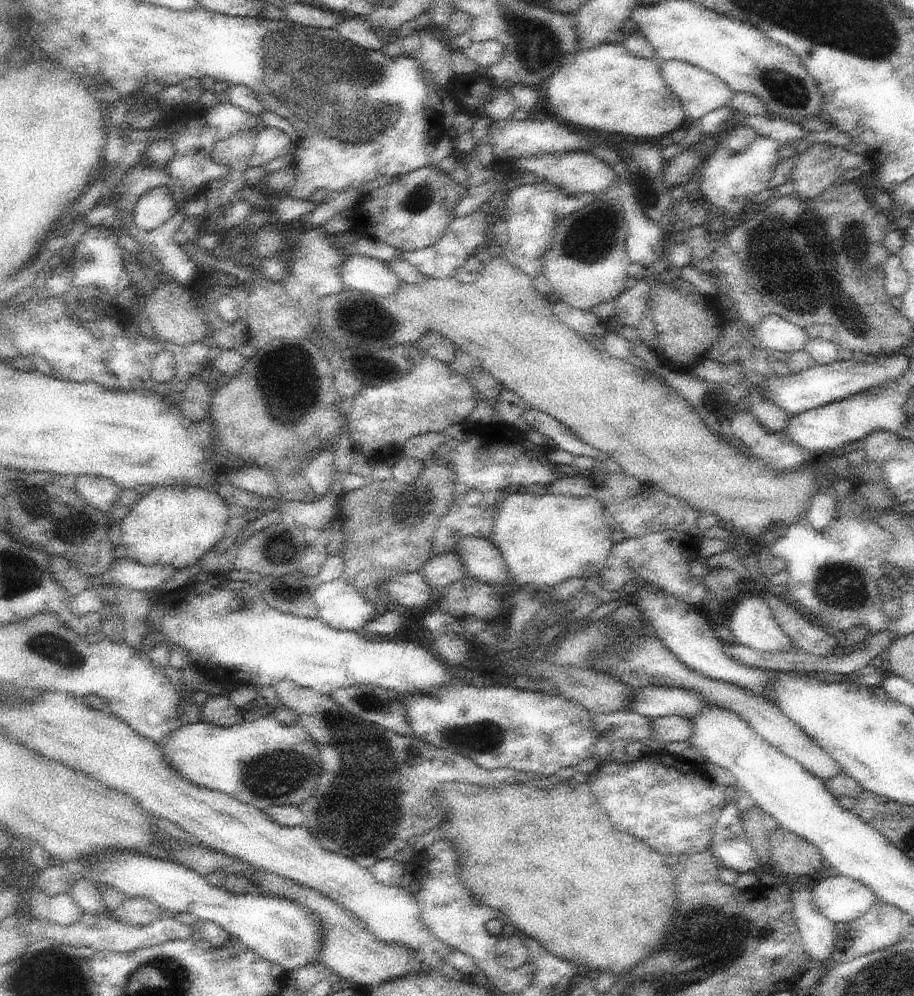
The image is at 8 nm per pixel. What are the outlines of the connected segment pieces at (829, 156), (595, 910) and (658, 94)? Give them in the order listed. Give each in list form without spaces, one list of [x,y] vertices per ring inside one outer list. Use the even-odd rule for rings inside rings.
[[[814,143],[806,152],[798,154],[791,174],[794,183],[794,195],[801,200],[814,199],[823,194],[826,188],[833,186],[851,169],[858,169],[862,173],[870,174],[873,164],[869,161],[868,154],[853,154],[852,152],[829,143]]]
[[[562,780],[551,788],[533,788],[526,784],[513,783],[498,789],[490,789],[470,785],[468,783],[442,783],[438,785],[439,801],[447,811],[446,821],[440,824],[442,838],[447,839],[456,850],[461,865],[461,880],[469,887],[471,894],[481,903],[493,910],[504,912],[516,928],[527,936],[534,938],[547,952],[559,956],[560,959],[580,966],[583,964],[590,970],[612,972],[617,980],[631,972],[644,958],[658,952],[666,942],[668,926],[672,924],[672,916],[678,909],[678,894],[676,894],[677,868],[669,867],[658,852],[654,852],[644,840],[626,832],[620,832],[609,820],[598,800],[591,792],[591,781],[584,784],[572,784],[570,780]]]
[[[617,41],[578,51],[549,80],[548,110],[554,110],[552,113],[558,114],[564,124],[574,124],[586,131],[622,134],[646,141],[674,134],[689,119],[664,81],[660,63],[633,56]]]

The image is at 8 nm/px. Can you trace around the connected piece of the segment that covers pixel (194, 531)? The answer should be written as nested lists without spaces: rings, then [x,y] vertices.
[[[156,486],[144,493],[130,514],[121,521],[122,545],[126,557],[144,565],[168,565],[182,570],[202,560],[203,556],[224,540],[229,524],[229,506],[215,490],[192,486]]]

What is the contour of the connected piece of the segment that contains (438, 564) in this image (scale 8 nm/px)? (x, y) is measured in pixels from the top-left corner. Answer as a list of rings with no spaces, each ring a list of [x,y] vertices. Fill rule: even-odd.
[[[431,552],[430,558],[426,560],[426,564],[422,568],[422,572],[424,572],[426,582],[437,593],[448,586],[452,586],[452,584],[455,584],[454,582],[466,578],[468,575],[466,566],[462,564],[462,558],[456,556],[454,552],[438,554],[438,556],[434,552]]]

